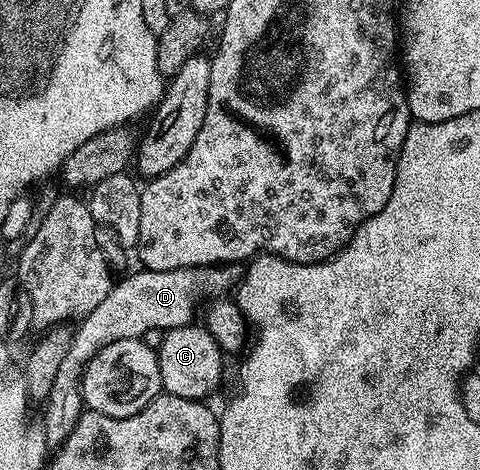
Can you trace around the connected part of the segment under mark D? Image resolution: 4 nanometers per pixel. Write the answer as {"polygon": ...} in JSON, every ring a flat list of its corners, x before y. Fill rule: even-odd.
{"polygon":[[176,265,166,271,139,270,134,272,133,275,126,276,121,283,120,280,113,282,110,293,106,293,106,298,97,307,90,309,90,313,84,319,79,320,78,326,73,330,70,349,66,353,64,360,62,360,62,366,58,368,58,377,54,377,54,389,50,389,48,398,43,404,43,407,45,407,42,430,44,432,44,440,48,442,49,448,55,449,59,447,60,444,66,441,66,437,70,437,78,417,85,410,84,398,80,392,80,376,85,365,102,348,119,339,141,338,141,335,146,333,148,329,160,329,165,332,172,331,175,327,189,326,195,320,192,318,196,315,196,302,203,295,210,295,208,297,223,296,227,292,224,290,228,286,231,288,238,279,238,271,236,275,237,268,232,265]]}

